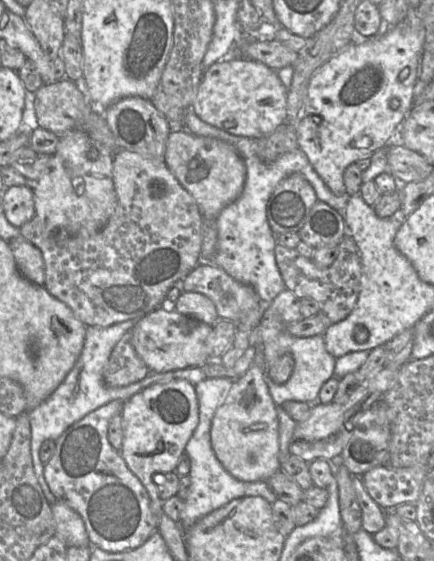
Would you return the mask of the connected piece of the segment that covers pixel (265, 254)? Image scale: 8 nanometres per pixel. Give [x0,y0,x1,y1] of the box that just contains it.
[184,108,349,304]

